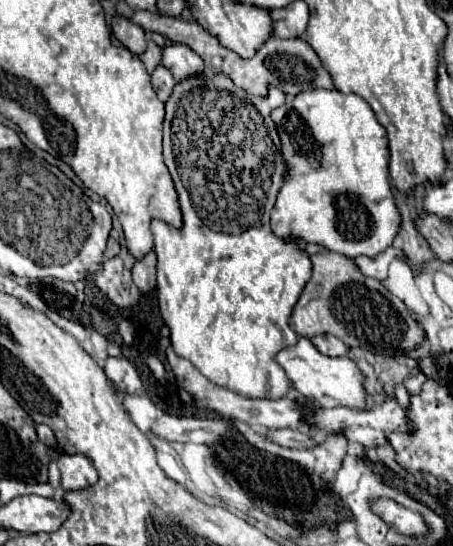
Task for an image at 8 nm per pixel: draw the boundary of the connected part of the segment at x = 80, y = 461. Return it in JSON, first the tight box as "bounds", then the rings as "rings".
{"bounds":[57,453,97,491],"rings":[[[63,453],[57,459],[57,465],[61,469],[61,485],[65,491],[85,489],[97,483],[97,469],[93,461],[81,453],[75,453],[75,455]]]}

